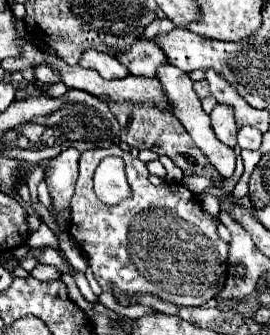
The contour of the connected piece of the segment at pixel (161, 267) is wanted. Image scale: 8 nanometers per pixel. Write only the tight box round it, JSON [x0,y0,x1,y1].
[69,144,229,308]

